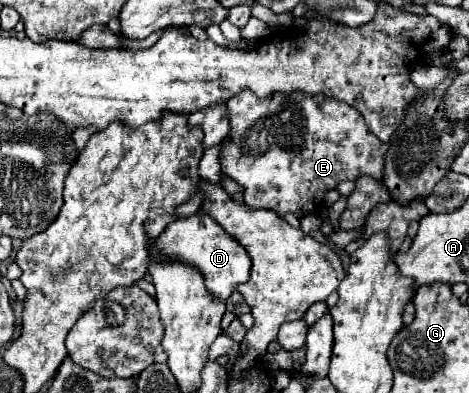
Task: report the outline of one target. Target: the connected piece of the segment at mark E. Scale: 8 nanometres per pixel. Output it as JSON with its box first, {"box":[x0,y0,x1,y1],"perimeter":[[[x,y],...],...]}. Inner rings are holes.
{"box":[219,92,389,218],"perimeter":[[[239,92],[237,96],[233,96],[229,102],[227,102],[227,110],[229,110],[229,134],[227,134],[227,138],[221,142],[221,154],[219,154],[219,160],[221,160],[221,168],[223,168],[223,172],[229,176],[229,178],[233,178],[241,188],[243,188],[243,200],[245,200],[245,204],[249,206],[249,208],[269,208],[269,210],[275,210],[279,216],[283,216],[283,214],[295,214],[297,218],[301,218],[303,216],[303,212],[305,214],[311,214],[311,212],[315,212],[317,210],[317,206],[321,206],[321,202],[323,202],[323,198],[325,198],[325,194],[329,192],[329,190],[335,190],[337,186],[339,186],[339,182],[345,182],[345,180],[357,180],[357,178],[361,178],[361,176],[371,176],[371,178],[375,178],[375,180],[381,180],[381,176],[383,176],[383,162],[385,162],[385,152],[387,152],[387,148],[389,148],[389,144],[383,144],[377,136],[373,136],[369,130],[367,130],[367,126],[365,126],[365,120],[363,120],[363,116],[359,116],[357,112],[355,112],[355,108],[351,108],[351,106],[347,106],[345,102],[337,102],[337,100],[329,100],[329,98],[325,98],[325,96],[309,96],[303,92],[291,92],[291,94],[275,94],[275,96],[271,96],[271,98],[267,98],[267,100],[259,100],[253,92]],[[285,109],[290,109],[292,112],[291,118],[291,126],[293,126],[293,130],[289,130],[289,140],[287,140],[287,124],[281,120],[281,112]]]}

